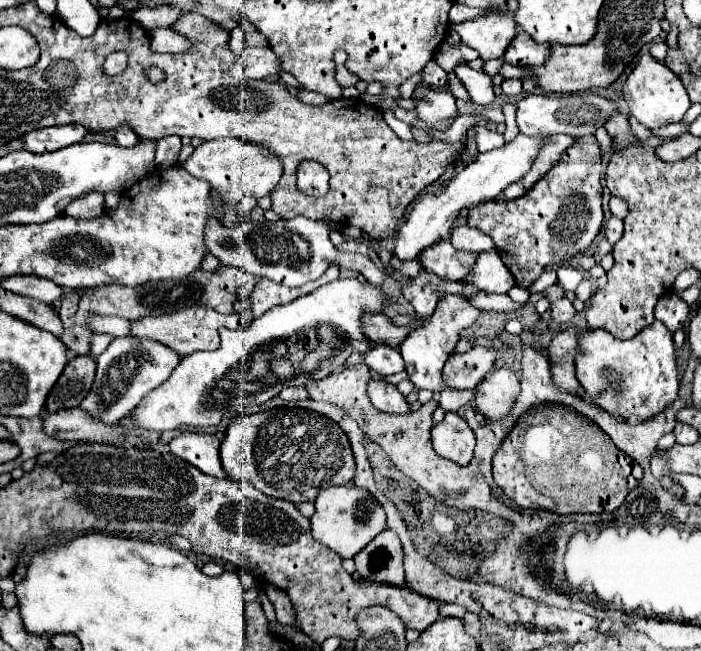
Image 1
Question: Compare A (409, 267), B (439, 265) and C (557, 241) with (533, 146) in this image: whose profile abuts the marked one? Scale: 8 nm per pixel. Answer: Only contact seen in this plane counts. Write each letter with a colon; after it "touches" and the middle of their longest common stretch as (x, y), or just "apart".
A: touches (404, 261)
B: touches (429, 245)
C: touches (482, 202)

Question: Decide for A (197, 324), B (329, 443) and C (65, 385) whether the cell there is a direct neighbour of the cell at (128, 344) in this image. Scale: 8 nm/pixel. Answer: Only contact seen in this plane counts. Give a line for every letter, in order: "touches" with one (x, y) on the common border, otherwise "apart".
A: touches (159, 341)
B: apart
C: touches (92, 382)

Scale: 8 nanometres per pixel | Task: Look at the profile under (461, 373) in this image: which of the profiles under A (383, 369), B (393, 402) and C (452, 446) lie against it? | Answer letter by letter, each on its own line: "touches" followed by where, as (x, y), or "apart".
A: apart
B: apart
C: apart

